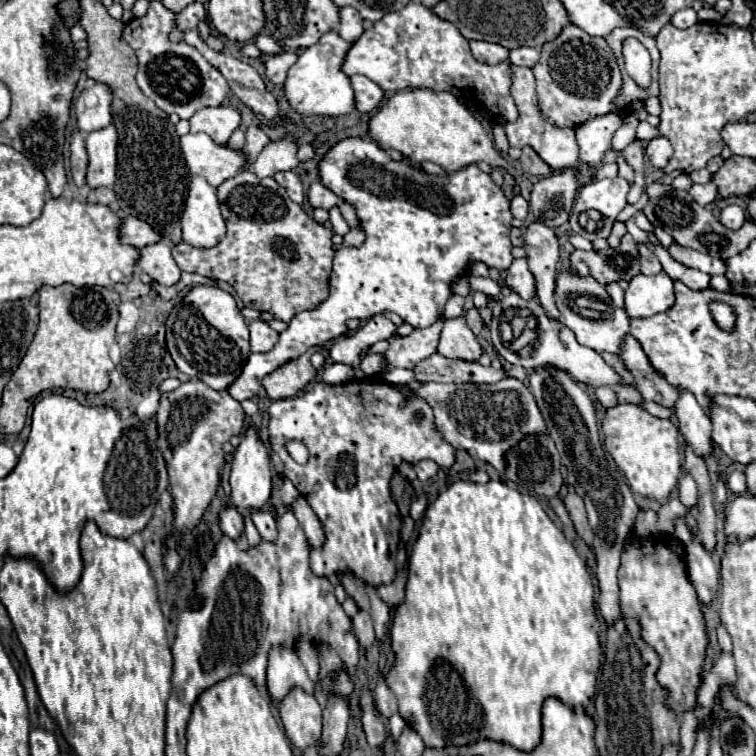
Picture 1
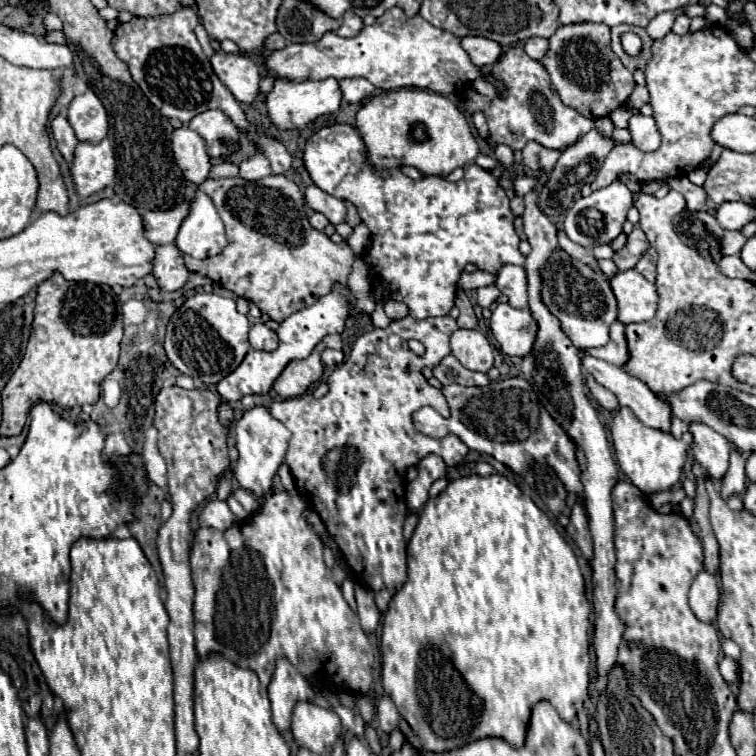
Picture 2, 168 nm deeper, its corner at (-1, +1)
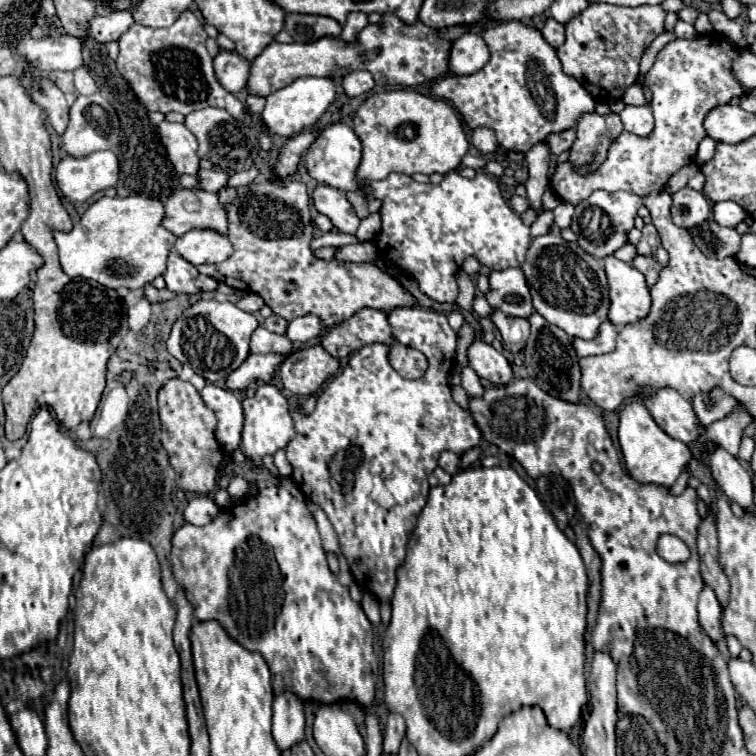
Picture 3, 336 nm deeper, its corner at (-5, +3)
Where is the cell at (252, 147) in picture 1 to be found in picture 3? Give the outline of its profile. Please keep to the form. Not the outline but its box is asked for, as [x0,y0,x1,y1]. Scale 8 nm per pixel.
[198,169,228,191]

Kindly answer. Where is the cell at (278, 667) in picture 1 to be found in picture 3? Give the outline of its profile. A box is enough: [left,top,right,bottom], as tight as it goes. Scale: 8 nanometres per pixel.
[272,691,306,751]

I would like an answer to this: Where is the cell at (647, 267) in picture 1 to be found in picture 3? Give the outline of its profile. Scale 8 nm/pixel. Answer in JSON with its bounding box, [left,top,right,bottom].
[632,247,668,287]

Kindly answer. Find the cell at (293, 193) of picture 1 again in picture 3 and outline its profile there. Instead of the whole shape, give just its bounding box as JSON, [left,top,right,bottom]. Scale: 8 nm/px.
[116,11,274,151]

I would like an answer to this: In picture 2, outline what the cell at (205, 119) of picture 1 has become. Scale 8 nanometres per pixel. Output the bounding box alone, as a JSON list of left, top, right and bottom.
[190,111,240,159]

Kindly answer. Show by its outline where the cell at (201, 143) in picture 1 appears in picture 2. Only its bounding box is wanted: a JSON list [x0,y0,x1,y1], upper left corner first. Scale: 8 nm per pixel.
[172,127,212,183]

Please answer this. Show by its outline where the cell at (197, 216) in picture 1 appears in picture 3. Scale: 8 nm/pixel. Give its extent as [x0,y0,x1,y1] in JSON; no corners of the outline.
[176,229,232,265]

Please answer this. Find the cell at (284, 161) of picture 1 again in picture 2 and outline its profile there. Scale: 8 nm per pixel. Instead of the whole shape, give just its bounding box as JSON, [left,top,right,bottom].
[238,153,272,181]

